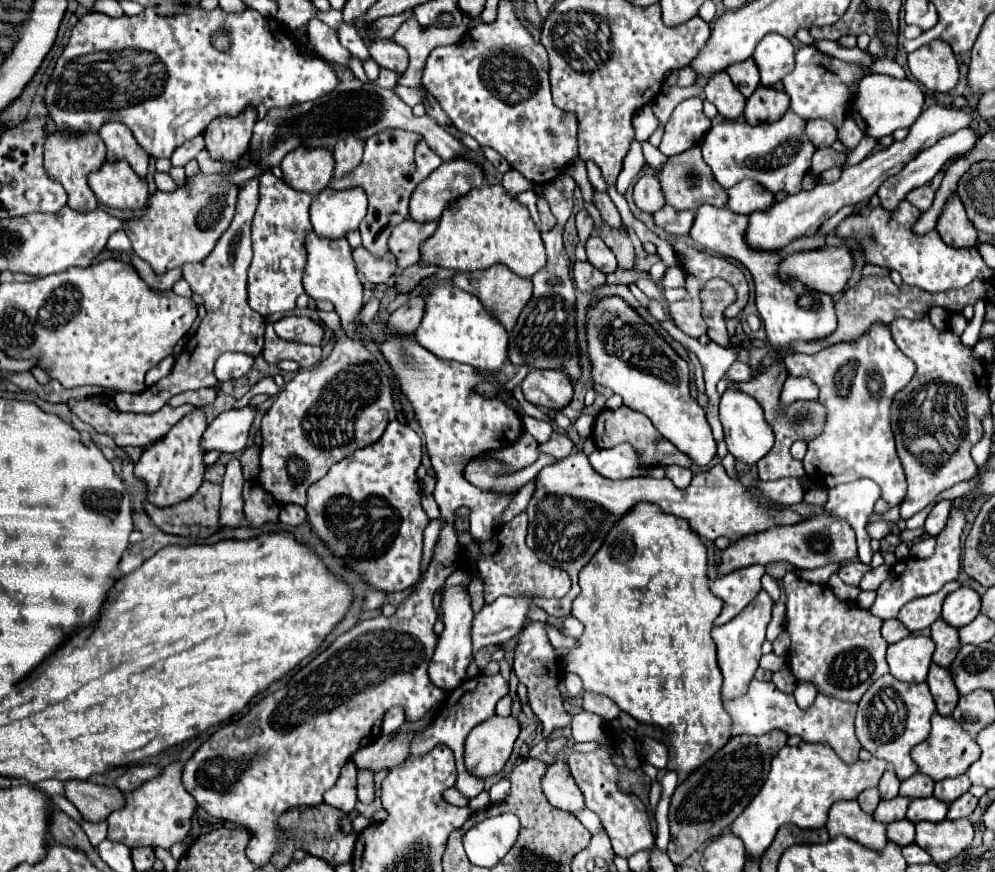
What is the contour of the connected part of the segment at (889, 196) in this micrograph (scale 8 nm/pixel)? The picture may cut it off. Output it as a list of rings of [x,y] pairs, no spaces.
[[[963,128],[963,130],[959,130],[959,132],[951,134],[951,136],[941,138],[937,144],[933,144],[933,146],[927,148],[925,152],[919,152],[901,172],[897,172],[895,176],[887,178],[887,180],[879,186],[877,196],[879,196],[881,208],[885,208],[887,212],[893,212],[893,210],[899,206],[899,202],[905,200],[905,196],[907,196],[911,190],[915,190],[915,188],[919,188],[919,186],[927,184],[927,182],[929,182],[949,160],[953,160],[955,156],[963,156],[965,152],[969,152],[969,148],[973,148],[973,144],[977,142],[977,138],[979,138],[979,136],[977,136],[971,128]]]

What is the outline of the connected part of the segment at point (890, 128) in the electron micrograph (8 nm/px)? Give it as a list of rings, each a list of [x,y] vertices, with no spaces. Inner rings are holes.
[[[871,74],[863,76],[859,82],[859,92],[853,98],[851,104],[851,116],[855,118],[857,126],[867,132],[873,138],[883,138],[887,134],[893,134],[897,128],[909,128],[921,114],[925,102],[923,90],[909,78],[897,80],[891,76],[881,76],[881,74]]]

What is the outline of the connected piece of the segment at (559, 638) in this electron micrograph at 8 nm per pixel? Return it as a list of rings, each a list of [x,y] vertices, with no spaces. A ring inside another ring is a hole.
[[[545,624],[545,628],[547,628],[547,636],[549,636],[549,640],[551,640],[551,644],[555,646],[555,648],[569,648],[569,650],[573,650],[575,648],[575,638],[565,638],[555,626],[551,626],[551,624]]]

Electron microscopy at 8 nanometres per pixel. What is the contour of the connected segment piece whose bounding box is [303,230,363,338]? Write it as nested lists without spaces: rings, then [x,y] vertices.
[[[311,230],[305,236],[305,250],[307,250],[307,264],[305,264],[305,270],[303,270],[305,292],[313,300],[317,300],[317,298],[331,300],[335,304],[335,312],[341,318],[343,330],[353,338],[355,336],[355,328],[357,328],[357,318],[359,318],[359,312],[363,308],[361,306],[363,286],[359,282],[359,276],[357,276],[357,270],[355,270],[355,264],[353,264],[351,246],[347,244],[345,238],[329,240],[329,238],[317,236]]]

